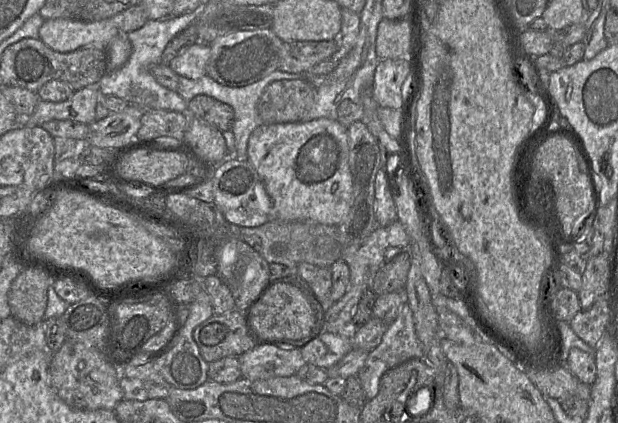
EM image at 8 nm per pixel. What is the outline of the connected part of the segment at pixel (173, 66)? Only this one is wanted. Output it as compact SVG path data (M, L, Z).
M194 44L173 58L168 66L177 75L196 80L206 75L210 54L209 44Z

